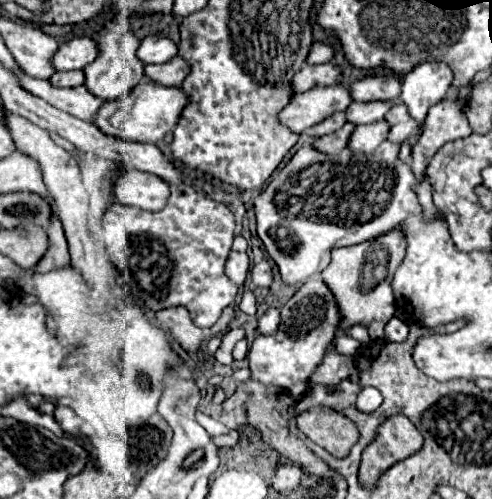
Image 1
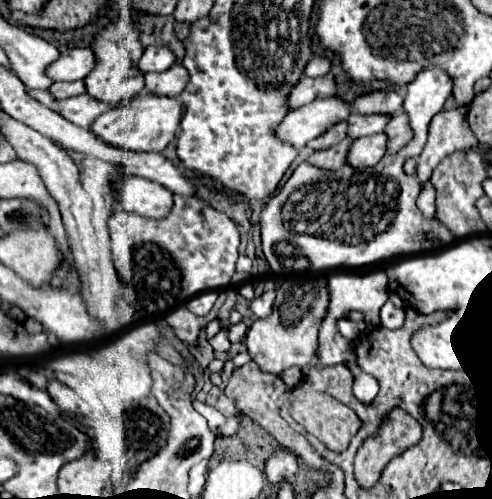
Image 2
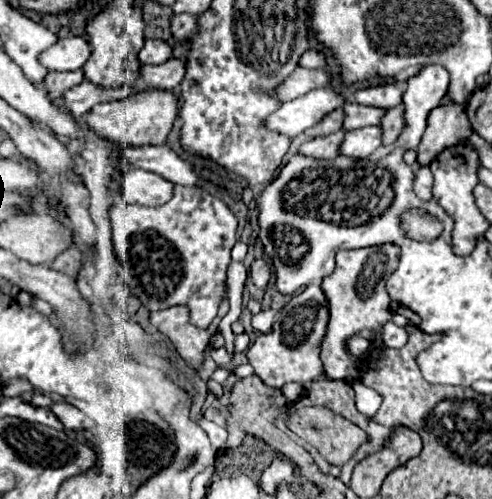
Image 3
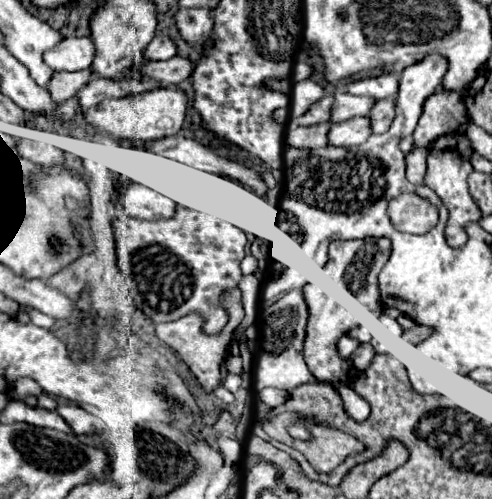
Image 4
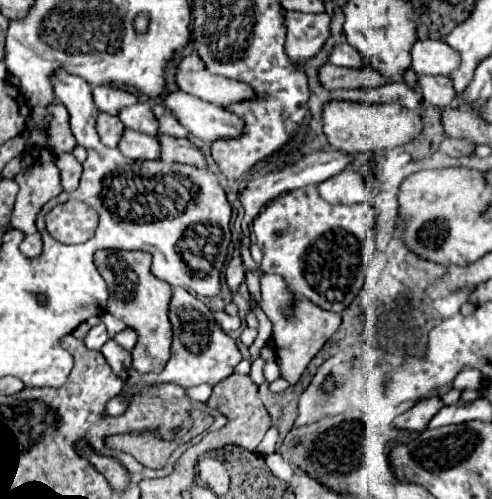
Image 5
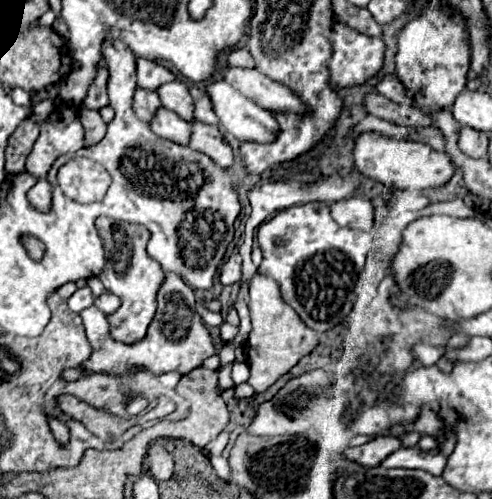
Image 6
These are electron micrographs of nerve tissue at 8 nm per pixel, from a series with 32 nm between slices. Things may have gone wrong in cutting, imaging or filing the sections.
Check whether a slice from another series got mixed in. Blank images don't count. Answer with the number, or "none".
none

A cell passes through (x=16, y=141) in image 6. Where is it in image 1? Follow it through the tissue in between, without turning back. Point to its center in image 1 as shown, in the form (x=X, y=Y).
(x=486, y=198)

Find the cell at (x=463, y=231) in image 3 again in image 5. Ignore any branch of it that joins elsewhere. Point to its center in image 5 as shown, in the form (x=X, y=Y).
(x=38, y=181)

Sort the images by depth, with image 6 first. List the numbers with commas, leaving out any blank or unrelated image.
6, 5, 4, 3, 2, 1

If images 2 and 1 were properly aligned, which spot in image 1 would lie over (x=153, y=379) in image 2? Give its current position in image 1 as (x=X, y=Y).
(x=157, y=395)

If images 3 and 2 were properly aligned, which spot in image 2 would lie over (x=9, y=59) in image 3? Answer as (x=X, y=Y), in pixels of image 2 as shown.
(x=10, y=72)

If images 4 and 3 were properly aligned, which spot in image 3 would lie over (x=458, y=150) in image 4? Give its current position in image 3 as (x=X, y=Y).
(x=462, y=162)

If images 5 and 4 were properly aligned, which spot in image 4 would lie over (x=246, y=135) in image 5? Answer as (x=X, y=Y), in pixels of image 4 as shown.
(x=264, y=125)

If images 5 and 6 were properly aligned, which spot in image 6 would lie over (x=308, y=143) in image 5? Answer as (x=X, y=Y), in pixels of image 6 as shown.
(x=332, y=161)

